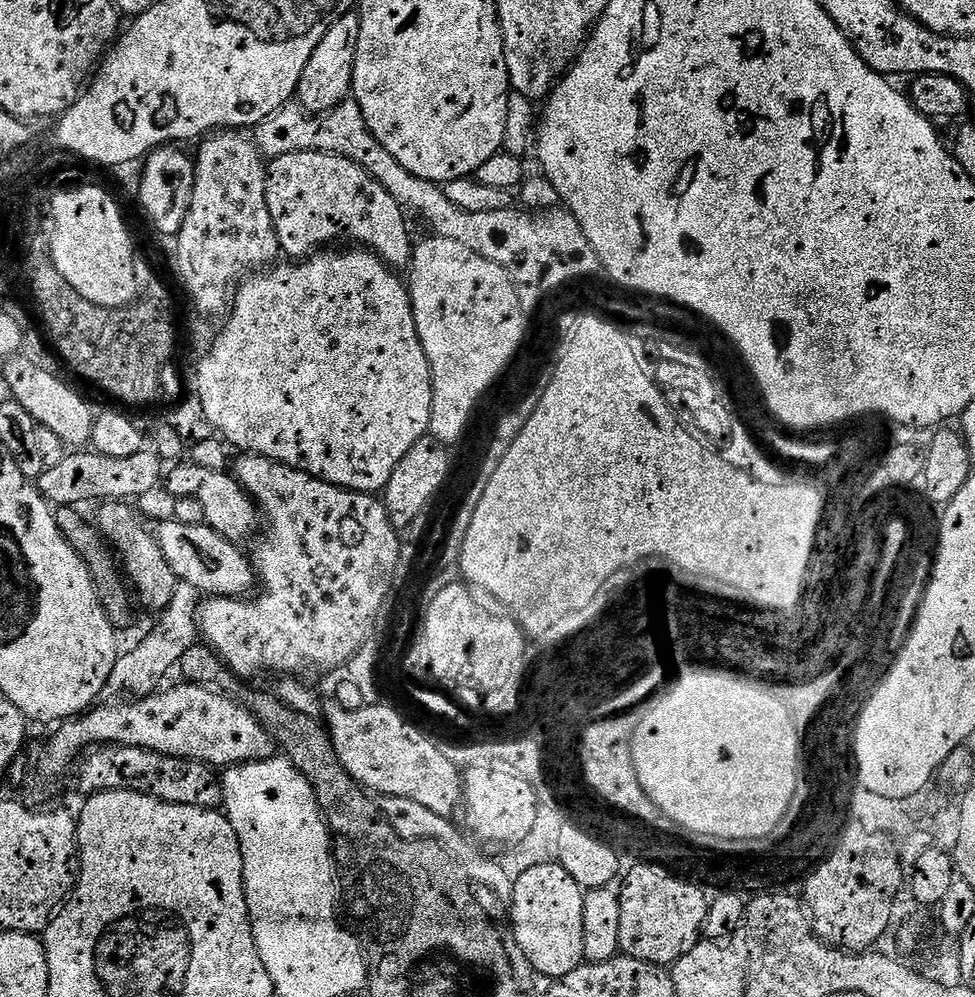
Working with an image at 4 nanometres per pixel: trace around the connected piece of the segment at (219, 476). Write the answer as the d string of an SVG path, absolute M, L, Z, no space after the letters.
M180 462L171 468L164 480L165 488L167 486L174 498L196 498L202 504L205 523L212 529L232 543L239 544L255 535L260 522L255 501L231 473L204 468L193 462Z

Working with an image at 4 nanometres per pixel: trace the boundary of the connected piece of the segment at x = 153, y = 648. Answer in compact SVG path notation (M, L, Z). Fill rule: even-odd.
M177 581L170 602L159 615L156 626L132 650L121 653L105 691L110 694L130 692L132 696L151 695L157 691L157 684L171 669L179 665L182 654L198 640L198 613L202 594L189 583Z

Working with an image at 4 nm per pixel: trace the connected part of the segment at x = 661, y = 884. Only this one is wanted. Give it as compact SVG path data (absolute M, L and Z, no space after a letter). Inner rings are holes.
M636 862L628 873L623 873L619 881L620 892L618 899L620 910L614 920L616 928L616 940L620 943L619 951L625 956L633 956L636 960L641 960L647 964L657 966L668 966L673 961L679 959L687 950L692 947L694 941L701 935L704 919L708 916L710 900L704 897L705 889L669 872L667 868L655 862Z

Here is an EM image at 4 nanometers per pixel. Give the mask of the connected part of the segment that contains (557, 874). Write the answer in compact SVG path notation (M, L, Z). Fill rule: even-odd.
M549 862L549 864L536 864L533 868L525 870L521 876L515 877L515 884L513 886L513 900L510 905L510 911L512 911L512 936L516 939L516 944L520 947L522 955L528 959L528 964L536 972L541 972L544 976L552 976L551 978L563 978L569 975L577 968L581 963L582 957L580 955L584 952L584 940L586 944L586 925L584 922L584 897L586 895L585 889L578 886L578 882L574 882L574 878L570 878L570 874L566 874L566 870L562 870L562 866L555 862Z

